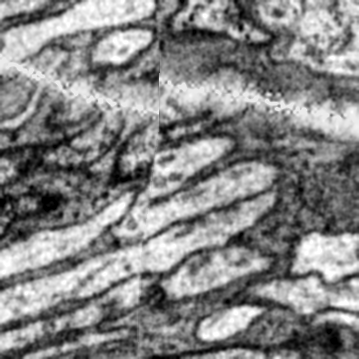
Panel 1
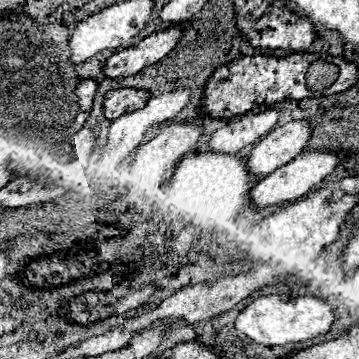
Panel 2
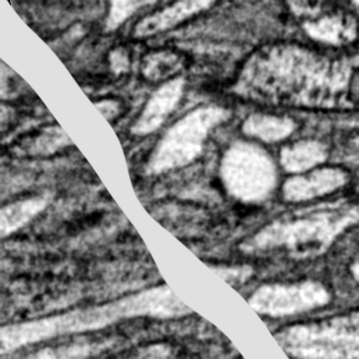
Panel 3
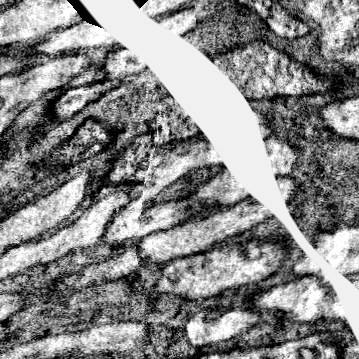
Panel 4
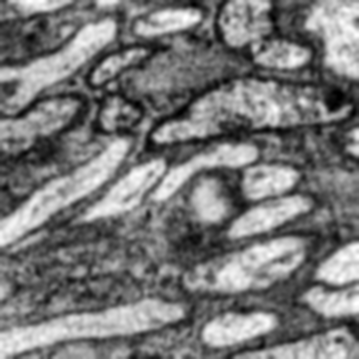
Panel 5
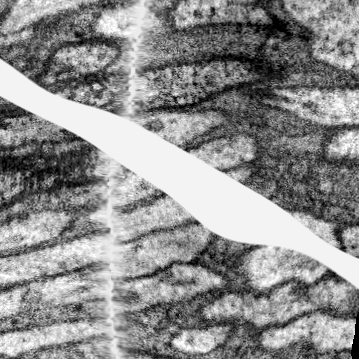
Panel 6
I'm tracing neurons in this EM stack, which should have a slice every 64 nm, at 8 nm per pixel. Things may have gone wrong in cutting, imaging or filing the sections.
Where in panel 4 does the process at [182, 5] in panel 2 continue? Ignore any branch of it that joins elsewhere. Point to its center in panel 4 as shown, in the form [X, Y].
[130, 60]

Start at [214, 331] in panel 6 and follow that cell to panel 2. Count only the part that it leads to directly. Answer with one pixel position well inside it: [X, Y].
[274, 321]

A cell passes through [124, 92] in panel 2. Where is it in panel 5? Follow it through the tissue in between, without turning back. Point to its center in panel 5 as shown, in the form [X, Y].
[119, 115]

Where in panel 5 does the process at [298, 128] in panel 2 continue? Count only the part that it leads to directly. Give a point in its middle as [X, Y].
[267, 181]

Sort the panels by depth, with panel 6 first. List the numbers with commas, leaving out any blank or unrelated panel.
6, 1, 4, 5, 3, 2

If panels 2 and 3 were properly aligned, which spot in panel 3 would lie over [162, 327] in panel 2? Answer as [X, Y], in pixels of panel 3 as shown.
[147, 318]

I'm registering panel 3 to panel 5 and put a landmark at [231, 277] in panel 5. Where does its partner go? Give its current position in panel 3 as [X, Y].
[272, 244]

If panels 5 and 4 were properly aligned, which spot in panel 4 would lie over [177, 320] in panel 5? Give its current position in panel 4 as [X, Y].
[171, 311]

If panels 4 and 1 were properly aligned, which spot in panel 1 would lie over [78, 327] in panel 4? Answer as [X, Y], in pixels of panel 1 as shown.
[101, 325]

